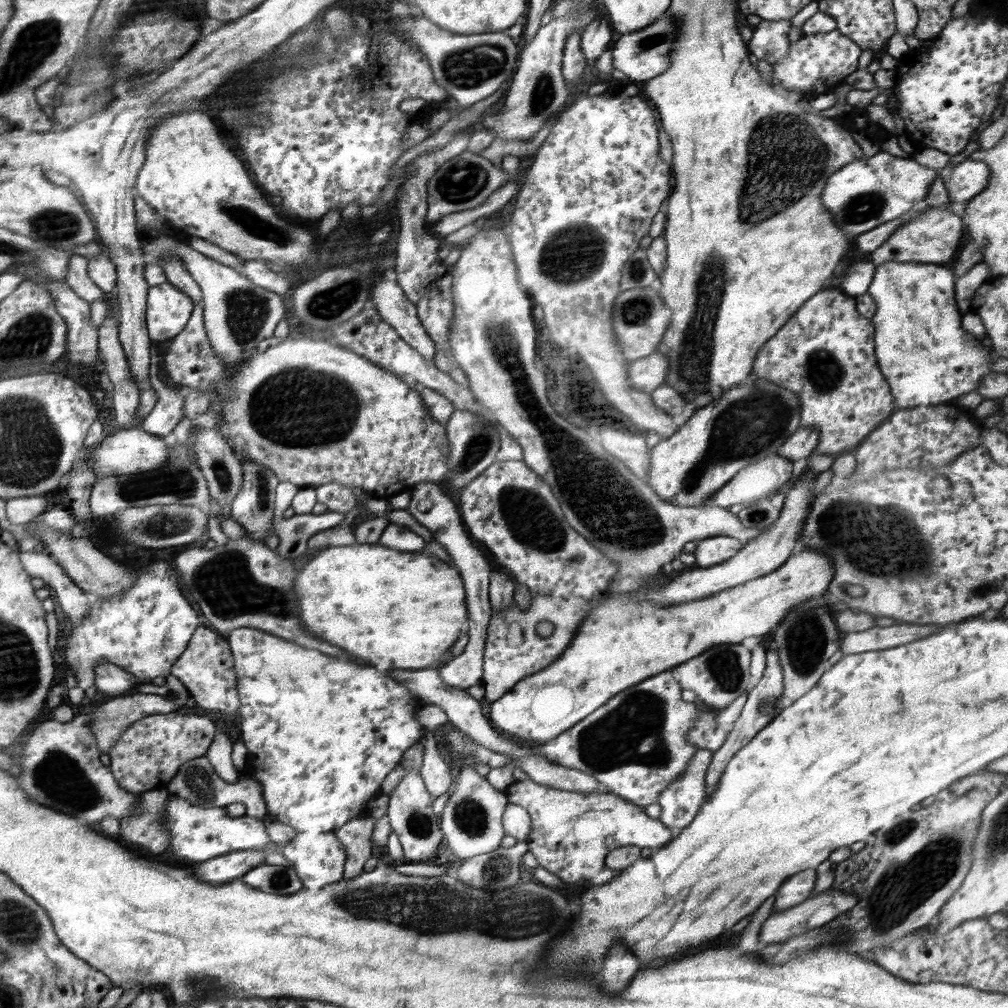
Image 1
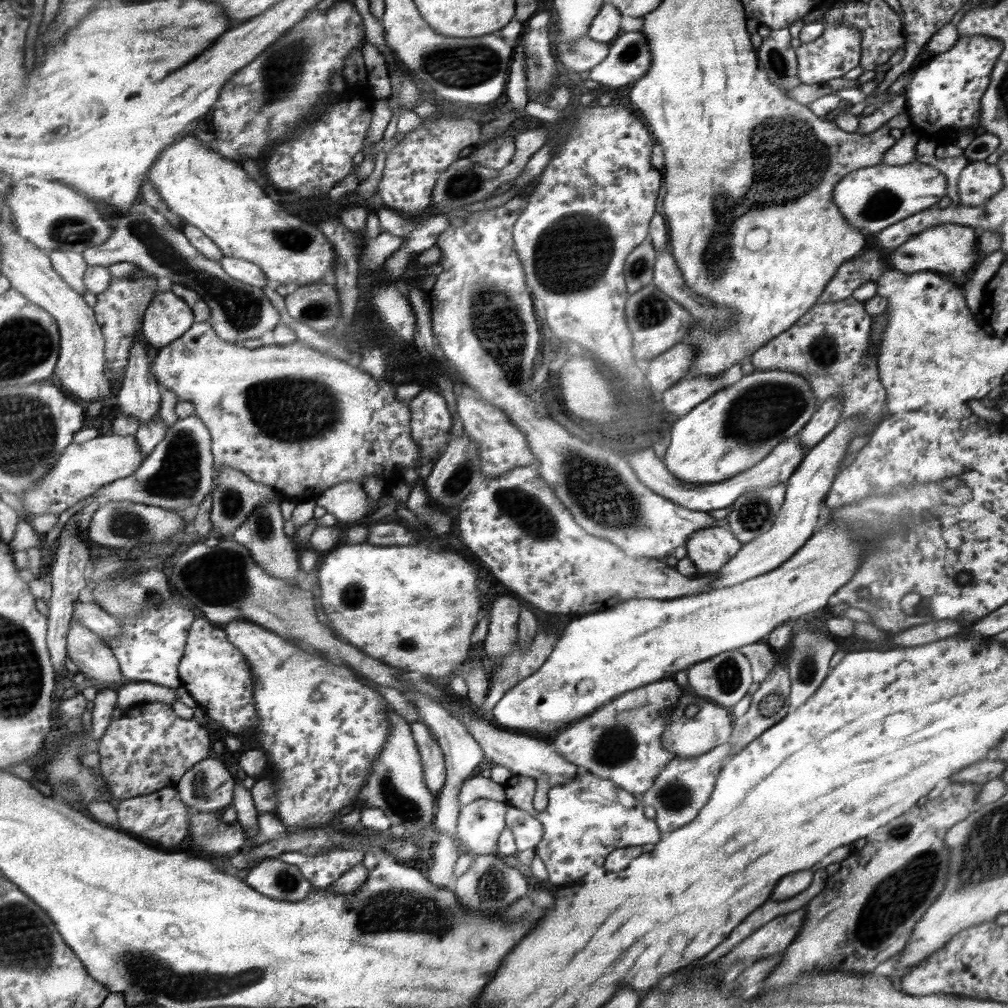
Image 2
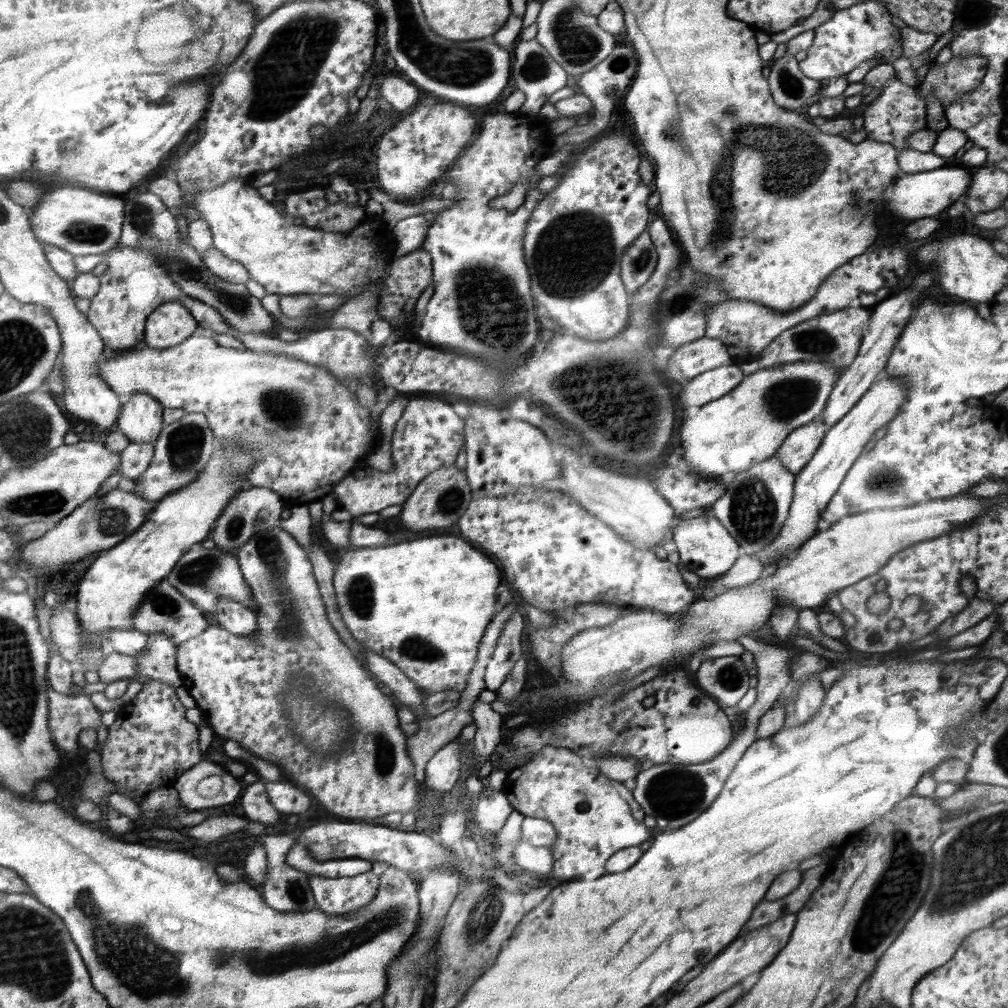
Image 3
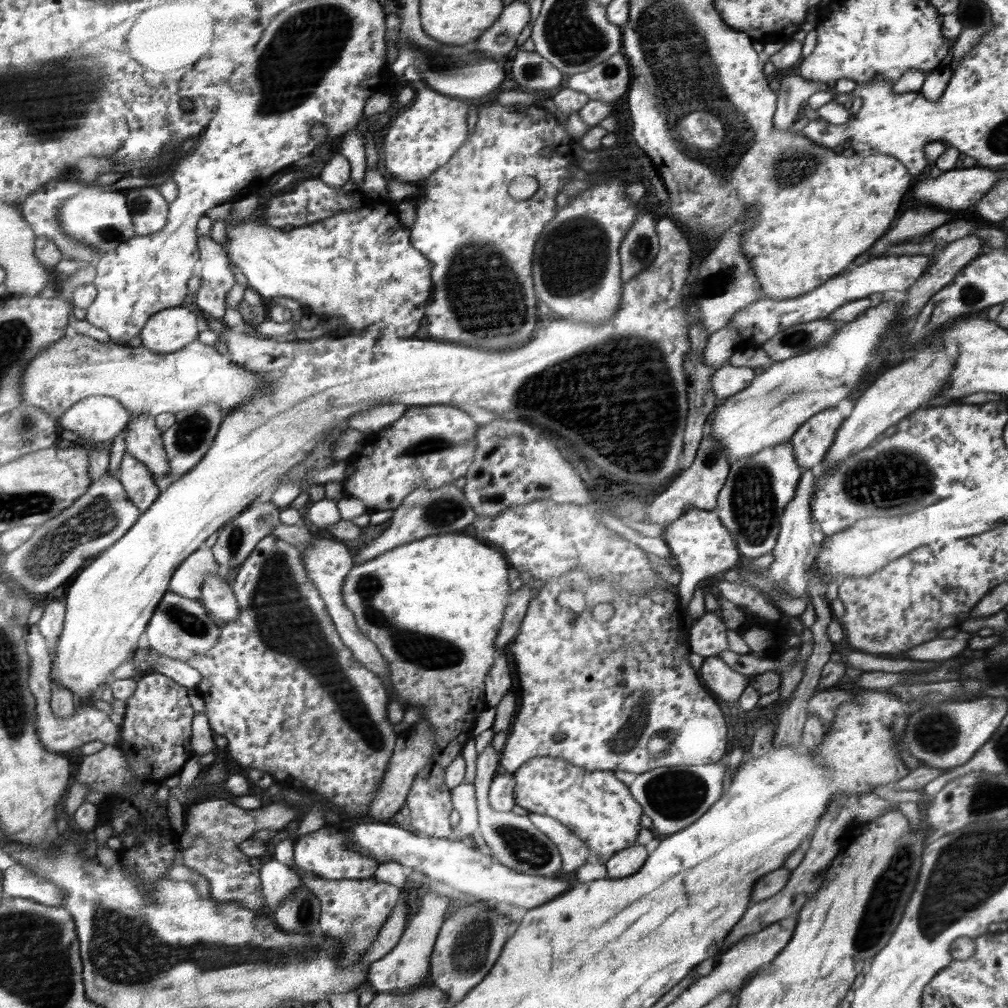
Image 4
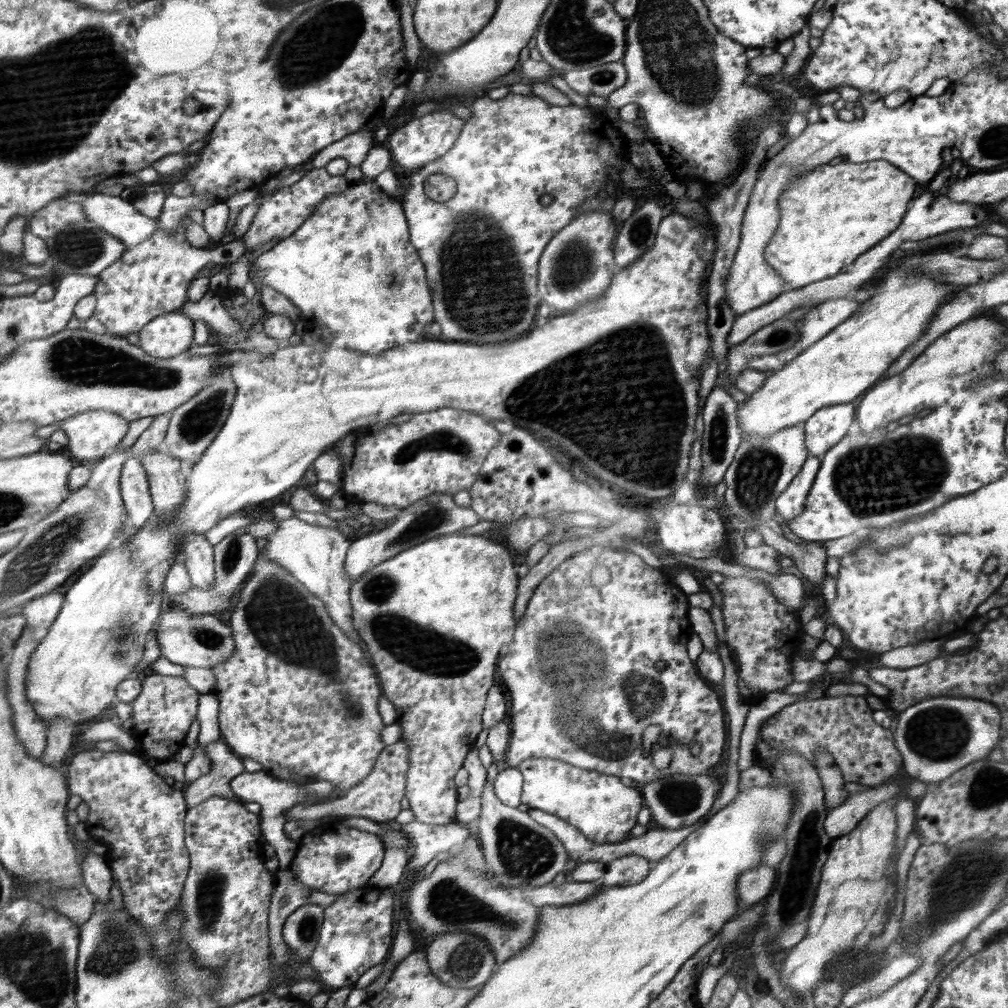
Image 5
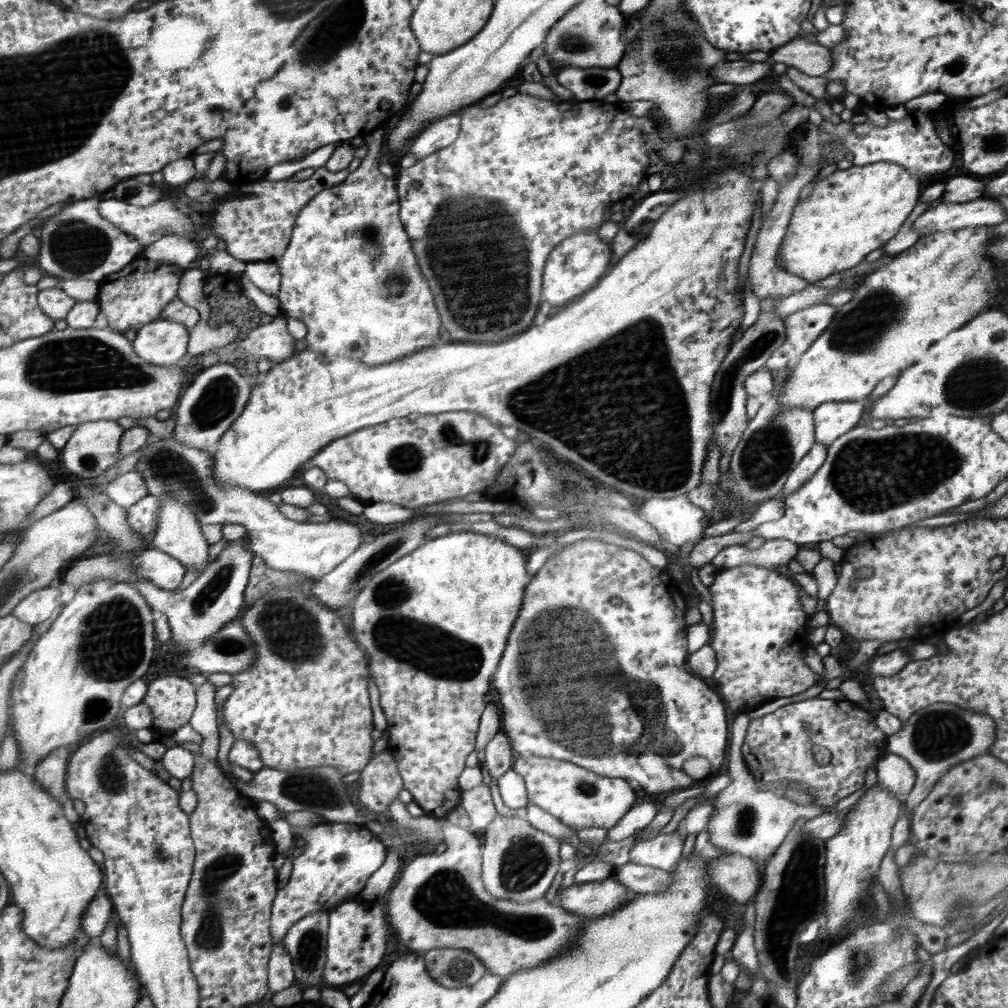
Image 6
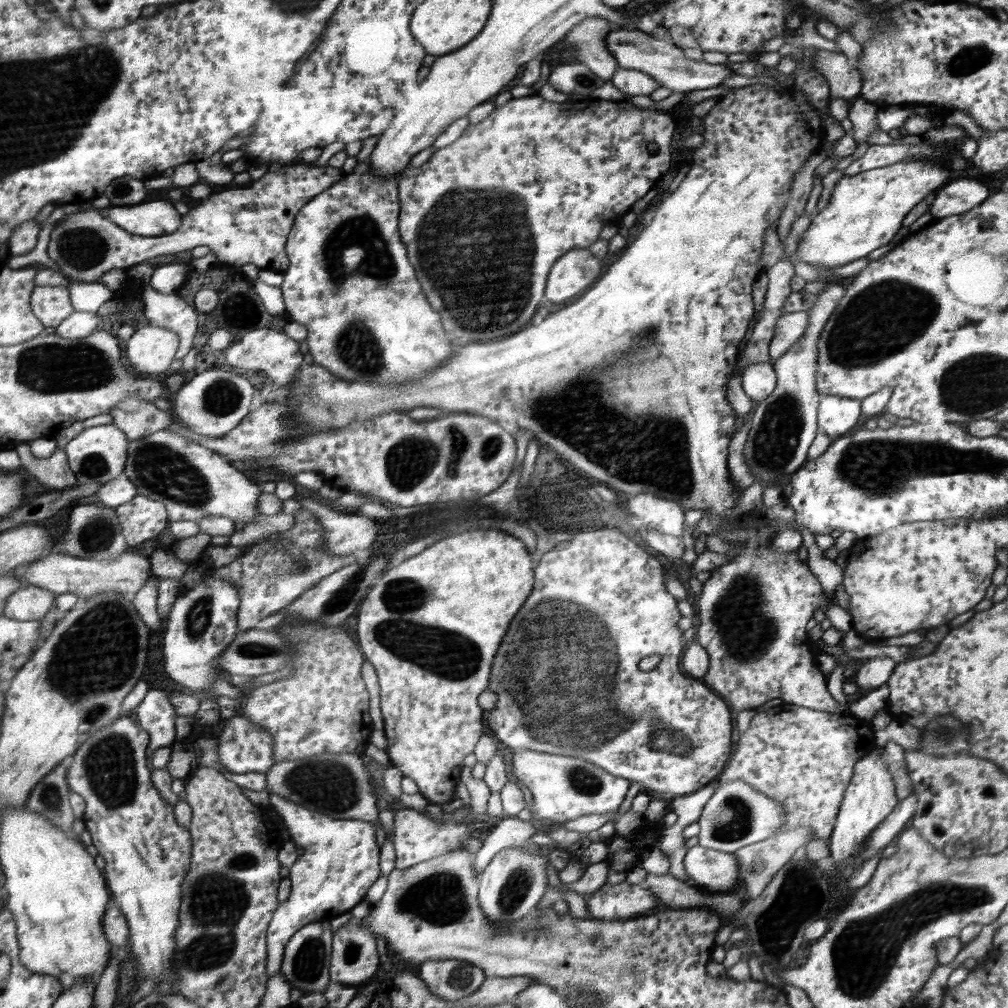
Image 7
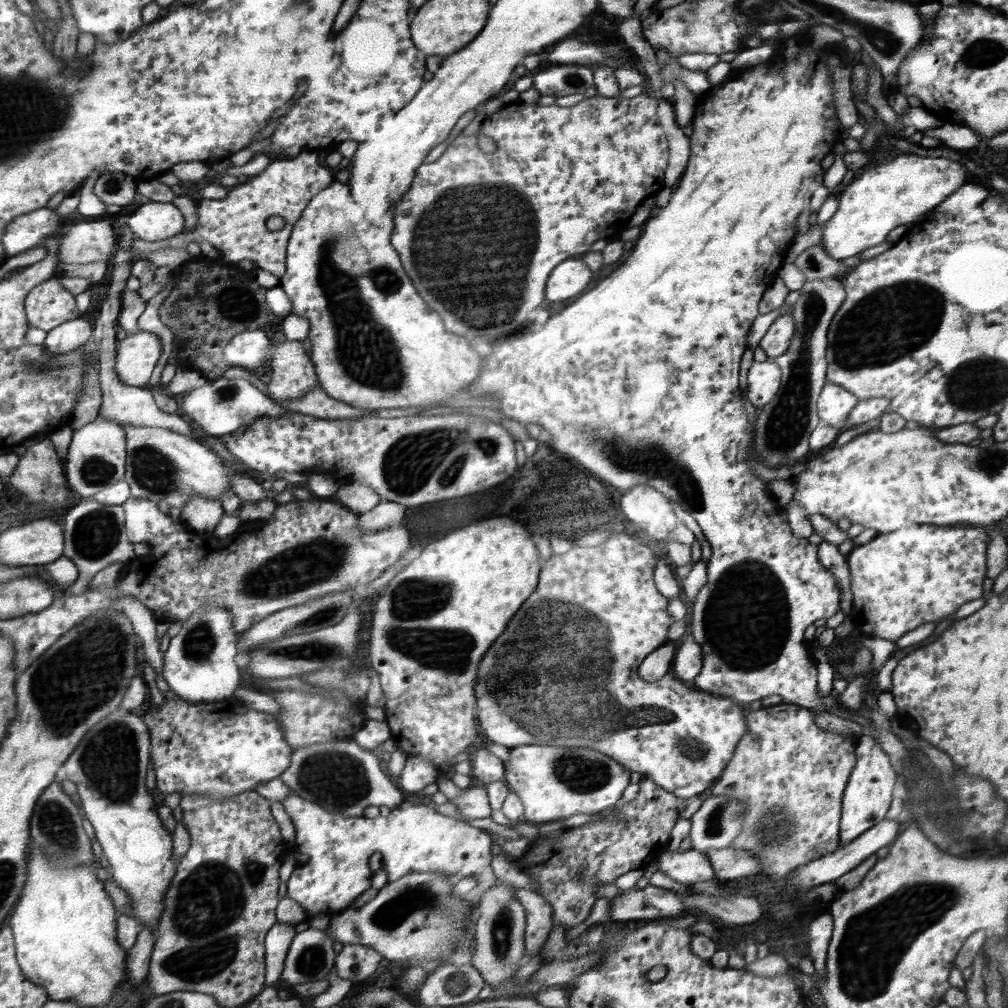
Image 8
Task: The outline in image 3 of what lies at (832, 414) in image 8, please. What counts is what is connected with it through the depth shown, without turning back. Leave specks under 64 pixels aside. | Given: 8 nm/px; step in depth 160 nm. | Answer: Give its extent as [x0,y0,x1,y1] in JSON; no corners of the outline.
[776,416,829,474]

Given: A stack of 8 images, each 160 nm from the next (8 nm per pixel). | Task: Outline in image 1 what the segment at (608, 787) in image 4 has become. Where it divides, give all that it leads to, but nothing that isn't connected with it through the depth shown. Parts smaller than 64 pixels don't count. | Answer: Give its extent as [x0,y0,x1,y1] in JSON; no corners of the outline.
[502,778,675,882]

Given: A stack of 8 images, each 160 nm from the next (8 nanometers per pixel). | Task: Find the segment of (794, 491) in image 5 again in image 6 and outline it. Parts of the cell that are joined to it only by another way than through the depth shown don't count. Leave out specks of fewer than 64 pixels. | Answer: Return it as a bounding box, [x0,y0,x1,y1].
[779,443,827,500]

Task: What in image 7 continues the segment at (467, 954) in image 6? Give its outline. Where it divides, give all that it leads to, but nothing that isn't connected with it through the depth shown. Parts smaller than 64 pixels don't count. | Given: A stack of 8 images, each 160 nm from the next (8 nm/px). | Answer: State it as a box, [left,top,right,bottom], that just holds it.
[418,958,485,1002]

